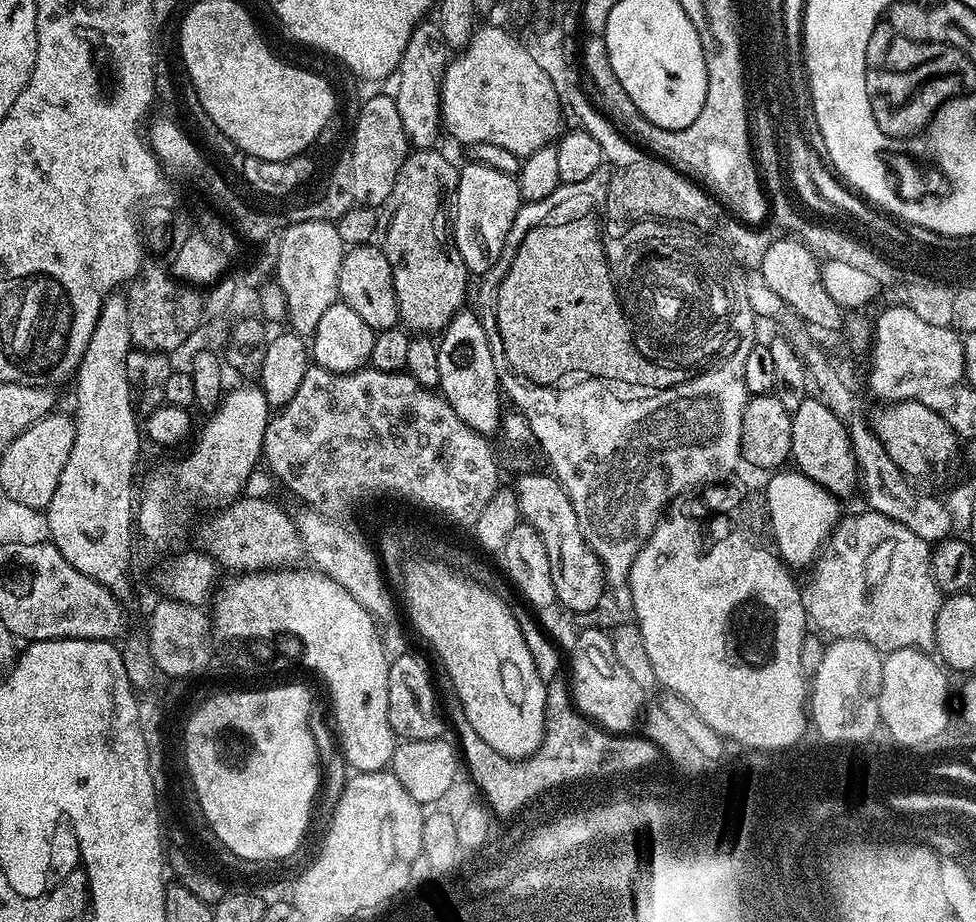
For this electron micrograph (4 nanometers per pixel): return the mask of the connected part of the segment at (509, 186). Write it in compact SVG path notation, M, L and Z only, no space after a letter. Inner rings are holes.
M468 162L468 165L460 168L450 232L469 273L483 274L498 261L503 243L509 238L510 228L514 225L515 215L521 205L522 199L515 175L500 173L489 165L477 162Z

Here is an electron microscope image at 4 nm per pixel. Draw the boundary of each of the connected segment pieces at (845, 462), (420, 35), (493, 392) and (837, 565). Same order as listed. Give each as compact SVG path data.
M806 398L802 406L792 413L792 454L795 467L806 478L818 482L832 496L845 498L857 491L860 471L854 458L848 429L835 416L824 401L819 398Z
M432 18L421 20L410 34L410 42L406 42L394 90L399 118L402 118L402 130L406 130L408 143L413 149L432 148L440 134L442 136L440 83L444 71L448 69L449 59L450 49L446 38L442 38L439 23Z
M461 310L456 317L439 333L438 350L438 388L445 400L454 406L454 414L470 426L470 430L482 436L491 437L492 431L502 424L502 391L499 378L496 377L494 357L490 352L483 322L475 311Z
M871 510L863 511L856 512L853 516L848 516L848 514L841 515L840 520L836 523L836 527L828 535L828 540L824 543L824 547L821 548L820 555L816 557L815 564L811 565L812 581L809 582L808 588L806 584L802 592L804 612L808 615L808 619L813 625L817 624L821 628L819 631L825 637L843 638L845 636L856 636L860 640L870 642L881 654L902 650L903 648L931 649L936 643L934 622L938 618L942 593L940 587L936 584L936 579L932 577L932 548L929 541L918 538L918 534L914 534L914 530L906 530L906 526L902 526L902 522L894 522L894 518L886 518L886 514L878 514Z

